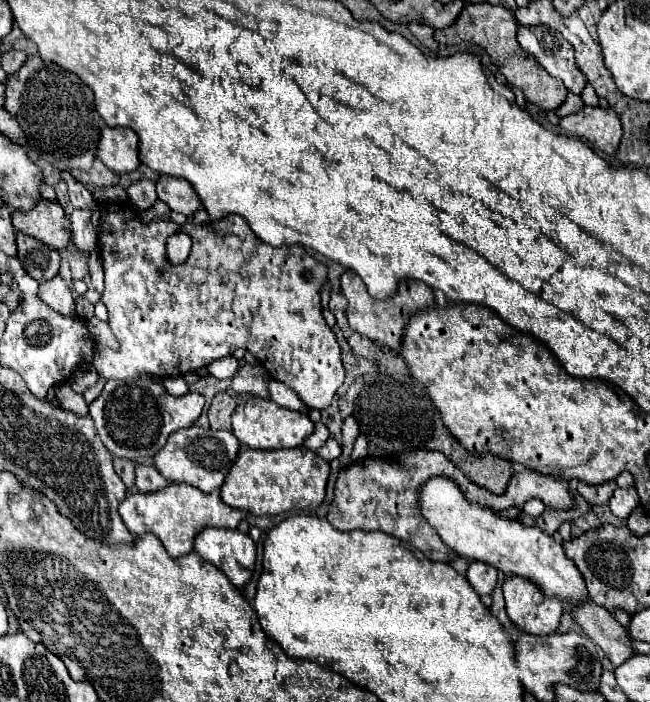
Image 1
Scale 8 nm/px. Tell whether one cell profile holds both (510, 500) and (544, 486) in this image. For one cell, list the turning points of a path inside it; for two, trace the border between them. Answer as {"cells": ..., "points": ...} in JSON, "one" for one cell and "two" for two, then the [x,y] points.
{"cells":"one","points":[[518,492]]}

